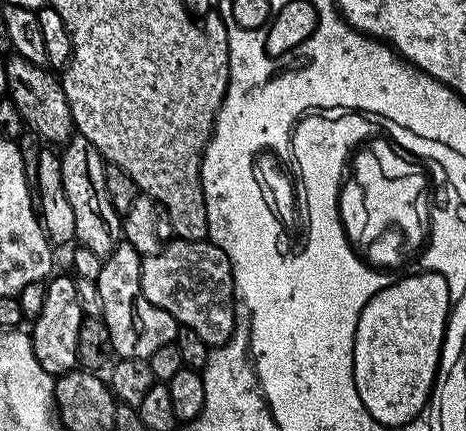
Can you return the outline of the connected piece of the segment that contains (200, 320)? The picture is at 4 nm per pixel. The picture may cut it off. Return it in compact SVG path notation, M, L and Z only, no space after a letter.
M177 238L173 243L162 245L158 254L147 254L141 259L141 287L143 296L151 300L163 312L171 312L171 316L177 321L178 327L193 330L210 348L222 346L233 335L235 324L235 308L233 307L233 273L231 272L231 260L223 248L219 248L214 242L202 240L188 242L185 238Z

